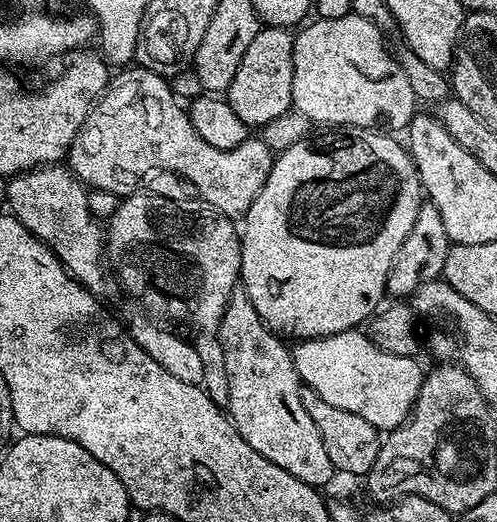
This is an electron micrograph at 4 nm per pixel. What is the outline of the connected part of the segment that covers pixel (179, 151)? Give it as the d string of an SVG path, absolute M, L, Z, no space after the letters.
M137 65L127 66L125 69L119 70L117 74L111 78L106 84L106 90L98 96L98 102L88 113L88 117L84 121L84 125L76 133L76 137L72 141L68 152L68 166L74 172L76 178L87 188L95 187L98 191L111 191L117 197L125 197L133 195L139 191L148 191L151 195L163 195L169 199L188 199L194 196L201 199L202 202L215 207L222 215L231 217L245 216L247 209L252 205L252 201L256 201L256 197L260 193L260 189L264 185L264 181L268 181L268 173L272 169L276 158L275 152L268 149L268 145L264 145L264 141L260 137L247 137L240 145L236 145L236 149L216 149L216 145L208 145L208 141L204 141L204 137L200 137L200 133L196 133L196 129L192 129L192 121L188 114L187 108L182 107L174 100L174 95L170 92L170 87L163 76L152 73L148 69Z

